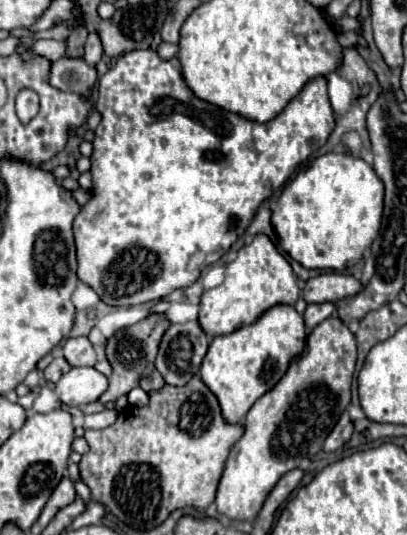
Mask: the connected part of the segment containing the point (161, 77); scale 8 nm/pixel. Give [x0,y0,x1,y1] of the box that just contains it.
[73,49,335,307]

